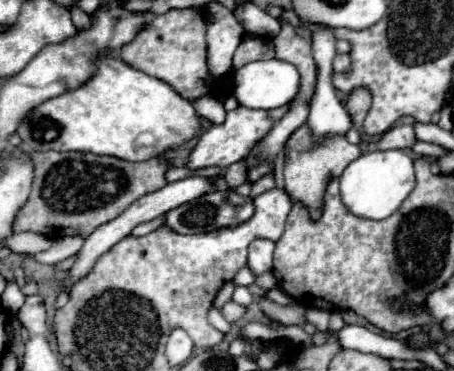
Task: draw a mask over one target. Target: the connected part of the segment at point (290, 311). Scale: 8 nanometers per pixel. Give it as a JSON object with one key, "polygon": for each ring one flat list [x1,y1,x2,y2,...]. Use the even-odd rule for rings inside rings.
{"polygon":[[261,298,259,302,263,314,275,322,281,324,305,324,305,308,295,304,295,306,279,306,267,298]]}

